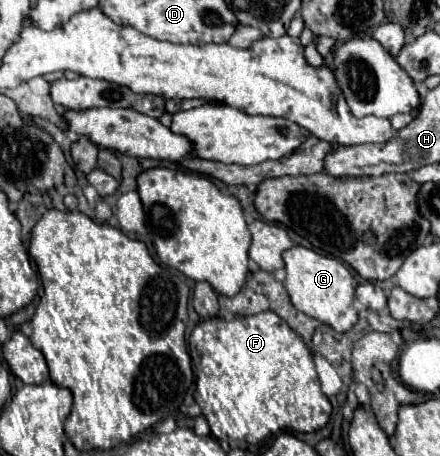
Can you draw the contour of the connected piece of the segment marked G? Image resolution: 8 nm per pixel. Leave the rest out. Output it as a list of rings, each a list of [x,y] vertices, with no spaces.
[[[294,245],[292,249],[284,251],[282,257],[286,263],[284,287],[290,295],[292,305],[298,311],[306,313],[308,317],[330,325],[338,333],[350,331],[354,327],[354,323],[358,321],[358,313],[352,305],[356,281],[350,275],[348,267],[334,257],[324,257],[320,253],[314,253],[312,249],[300,247],[300,245]]]

